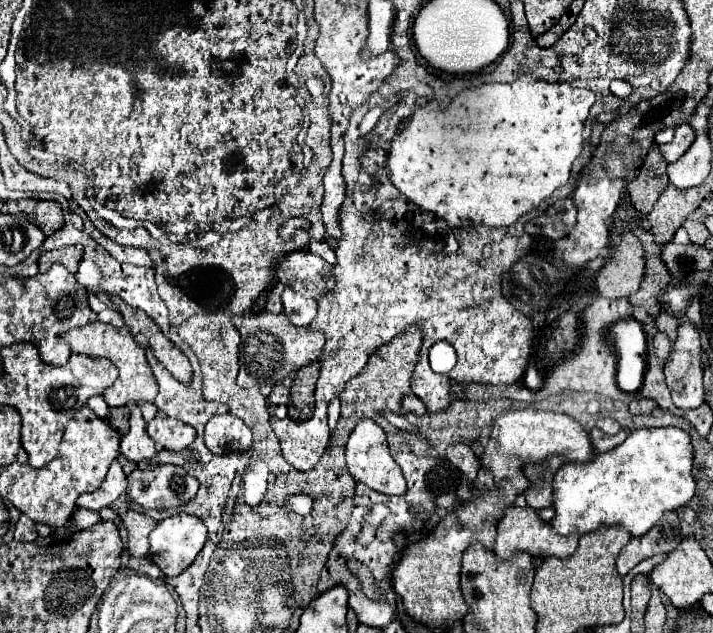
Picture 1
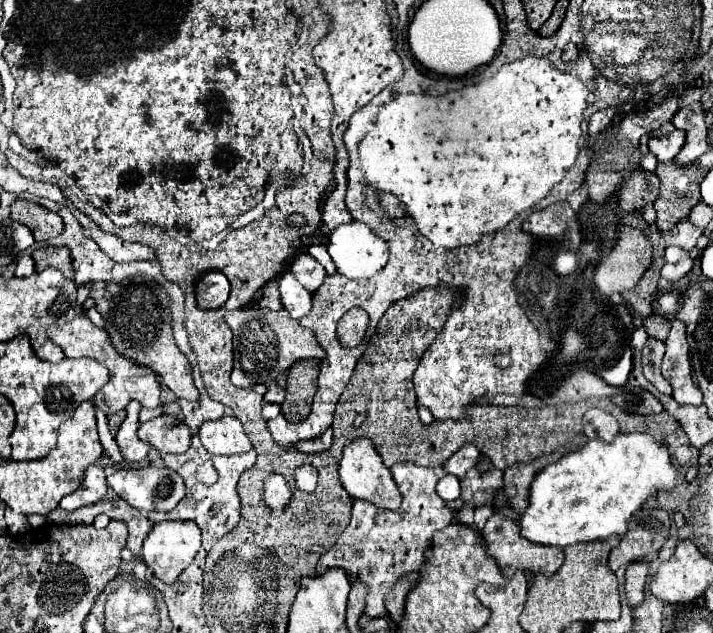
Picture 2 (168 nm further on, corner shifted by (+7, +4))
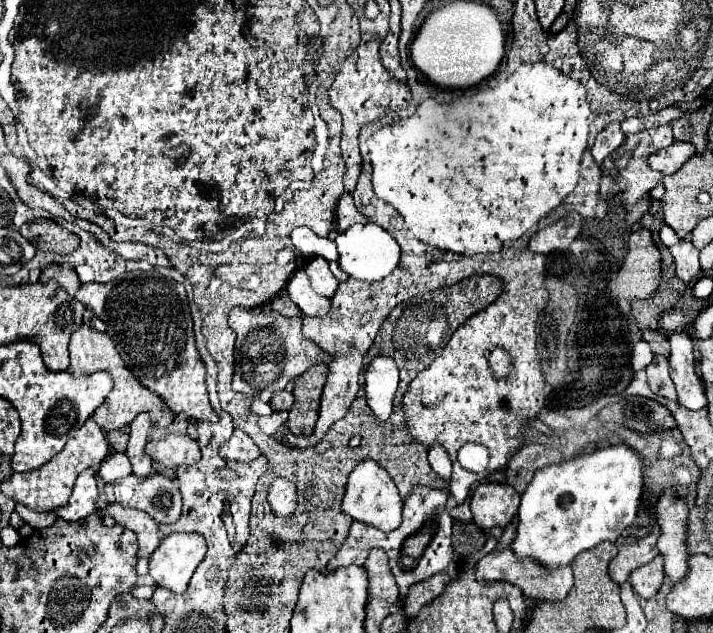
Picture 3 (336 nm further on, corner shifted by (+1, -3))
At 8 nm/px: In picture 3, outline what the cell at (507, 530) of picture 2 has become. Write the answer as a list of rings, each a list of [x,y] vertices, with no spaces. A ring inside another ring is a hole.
[[[509,547],[485,555],[475,567],[475,577],[481,585],[493,583],[493,581],[505,581],[505,583],[517,585],[525,597],[541,599],[541,601],[563,601],[567,597],[567,593],[573,589],[571,567],[561,567],[561,569],[557,569],[557,573],[545,573],[545,569],[537,569],[537,565],[521,565],[521,561],[517,561],[517,557],[513,557],[513,553],[509,553]]]

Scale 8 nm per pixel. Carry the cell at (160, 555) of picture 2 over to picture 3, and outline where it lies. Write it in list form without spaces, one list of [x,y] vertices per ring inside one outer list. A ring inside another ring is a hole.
[[[171,533],[149,557],[149,575],[157,587],[185,593],[191,575],[205,559],[205,539],[197,533]]]

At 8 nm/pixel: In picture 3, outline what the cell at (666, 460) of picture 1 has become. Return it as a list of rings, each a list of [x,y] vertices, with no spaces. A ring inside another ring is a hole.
[[[623,443],[539,469],[521,495],[517,533],[509,547],[517,559],[535,559],[547,569],[557,569],[571,565],[581,551],[601,541],[615,541],[637,515],[643,471],[643,459]]]

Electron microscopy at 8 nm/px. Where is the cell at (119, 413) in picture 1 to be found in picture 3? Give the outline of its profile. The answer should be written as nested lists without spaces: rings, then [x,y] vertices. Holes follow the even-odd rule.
[[[121,429],[121,431],[113,431],[107,435],[107,441],[111,445],[113,451],[125,451],[127,447],[127,441],[129,441],[129,429]]]

